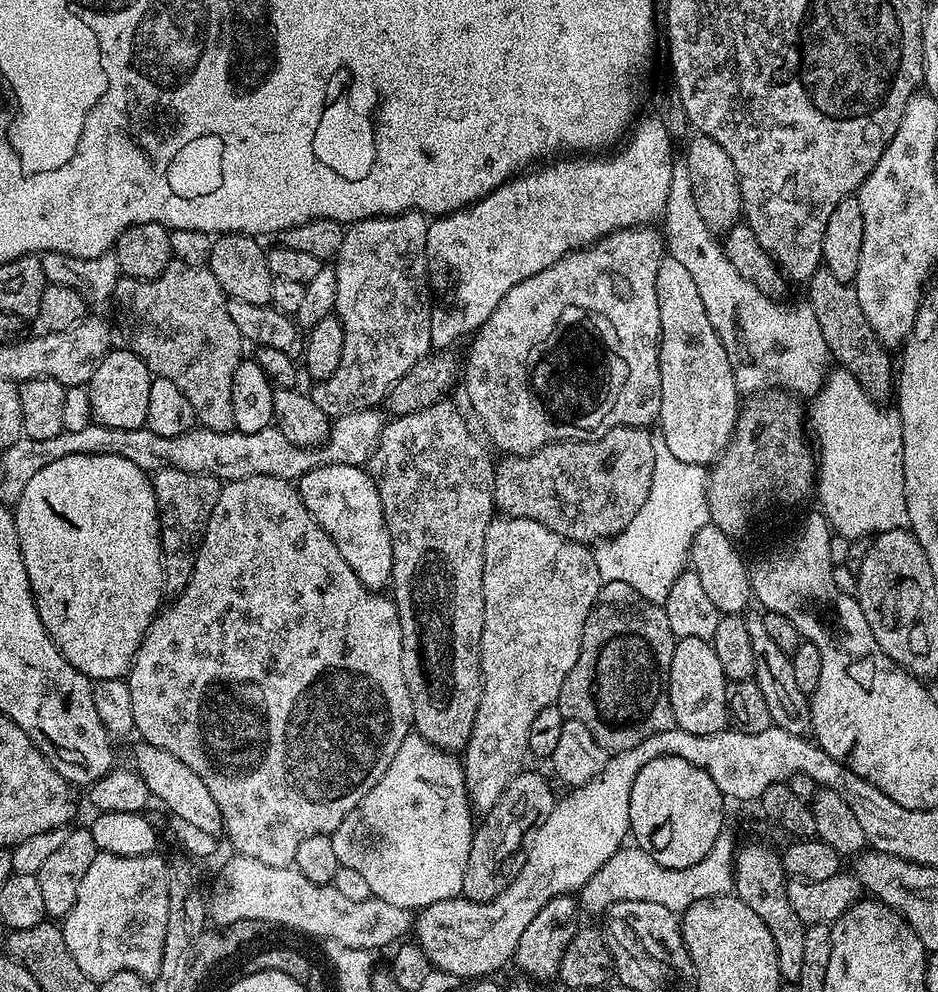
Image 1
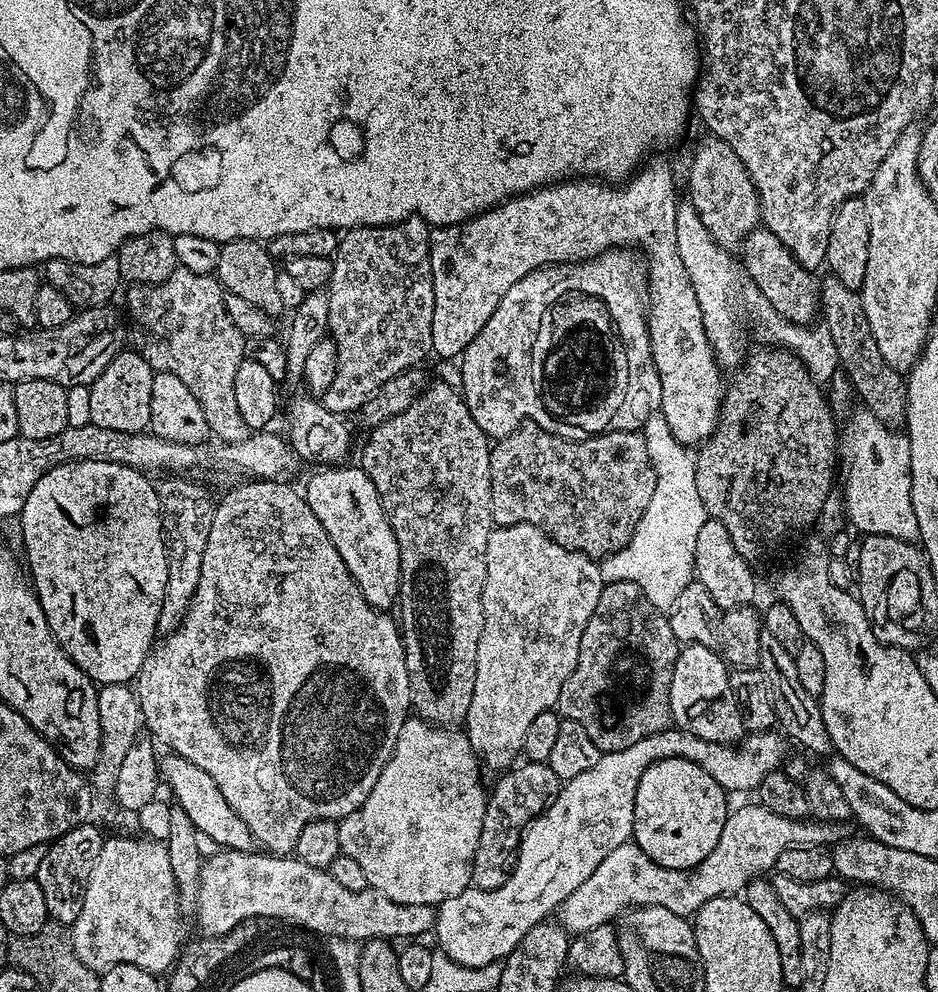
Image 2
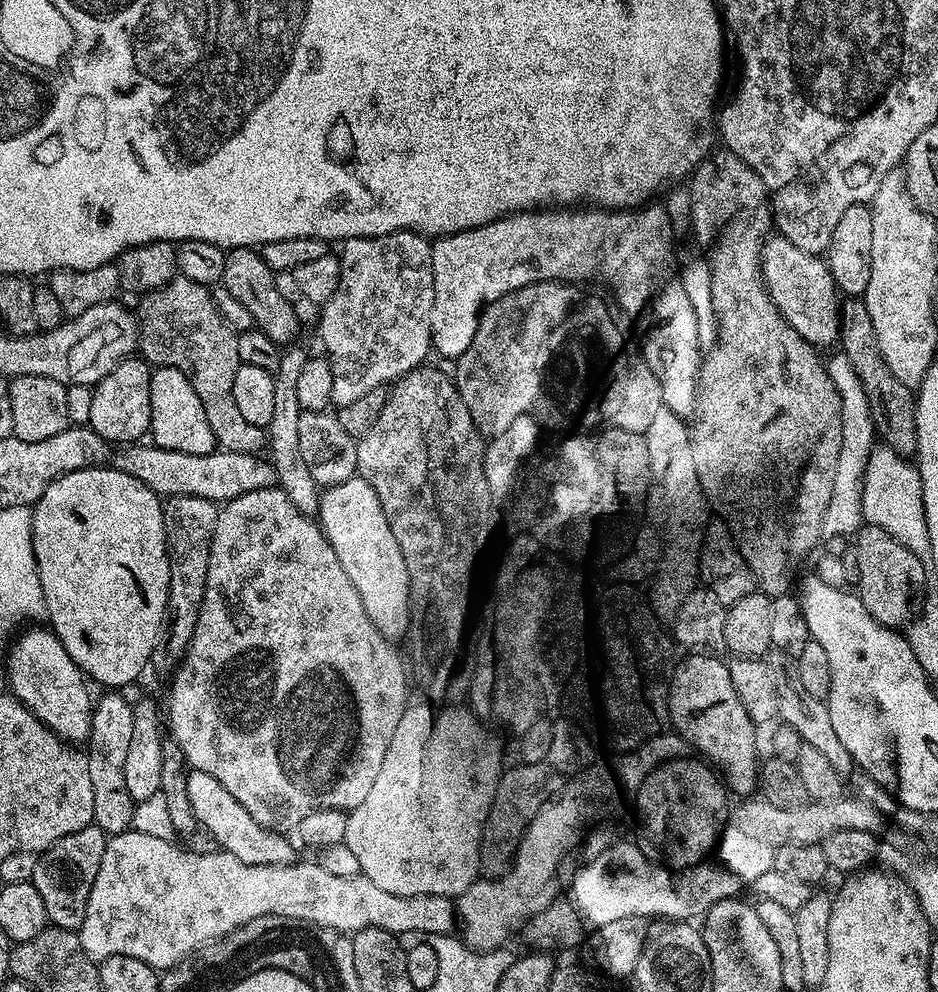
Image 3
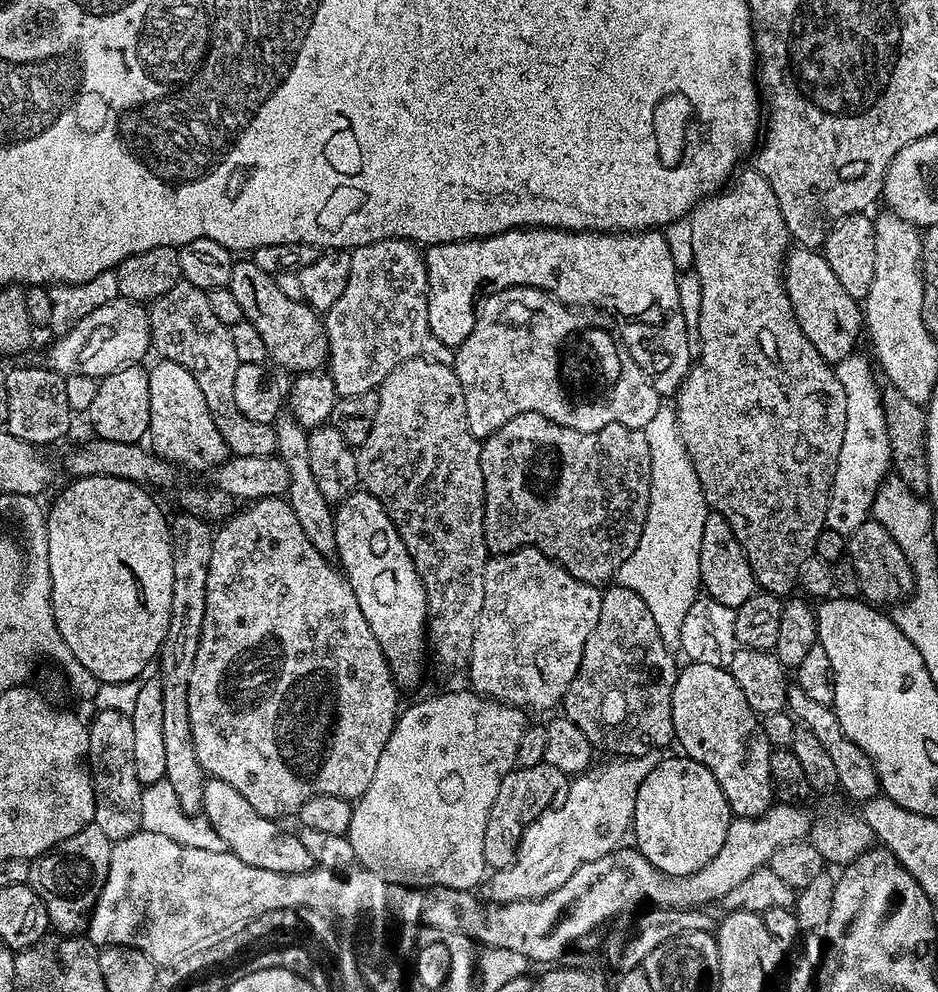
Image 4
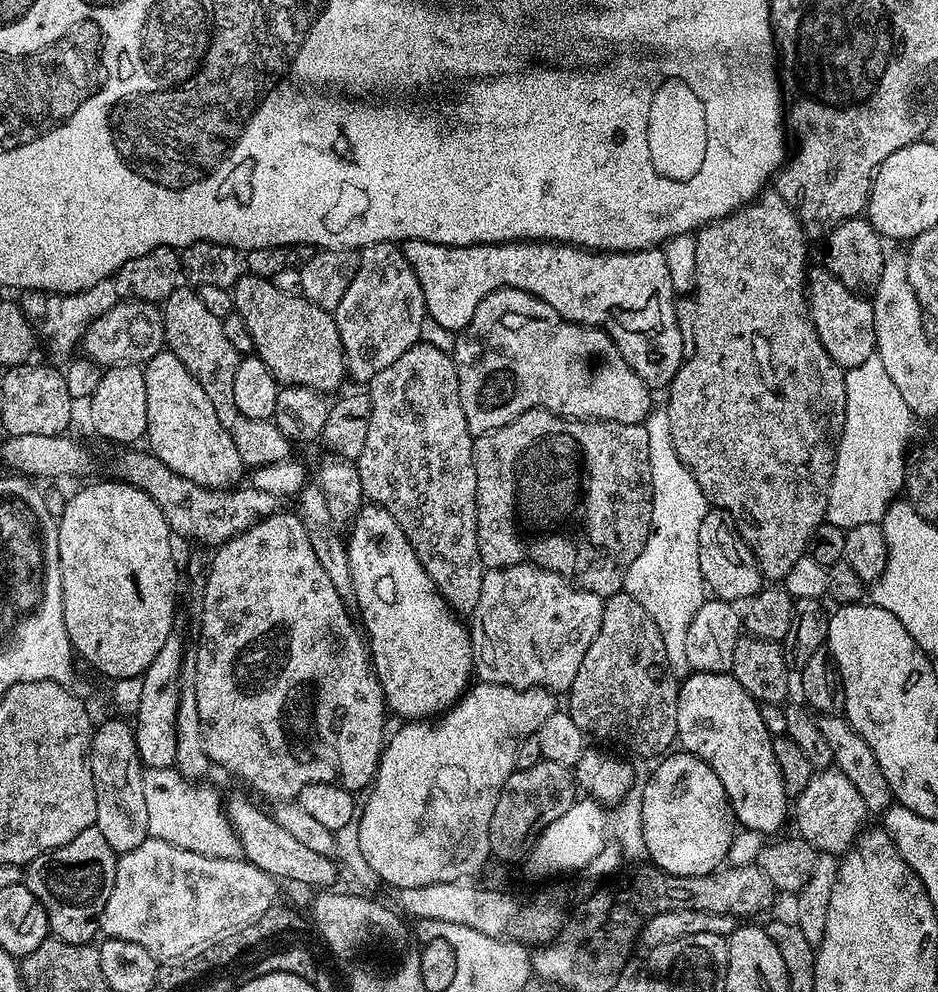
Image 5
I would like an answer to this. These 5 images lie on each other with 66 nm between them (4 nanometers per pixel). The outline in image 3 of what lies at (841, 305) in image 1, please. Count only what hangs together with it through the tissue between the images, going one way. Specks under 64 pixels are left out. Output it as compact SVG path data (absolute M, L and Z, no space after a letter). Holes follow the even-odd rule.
M848 298L840 309L840 339L838 348L854 368L854 374L862 384L869 413L876 424L879 439L899 456L912 458L916 455L918 434L916 433L916 398L913 389L894 378L882 350L878 350L878 338L874 334L874 322L870 322L870 310L866 310L863 299Z

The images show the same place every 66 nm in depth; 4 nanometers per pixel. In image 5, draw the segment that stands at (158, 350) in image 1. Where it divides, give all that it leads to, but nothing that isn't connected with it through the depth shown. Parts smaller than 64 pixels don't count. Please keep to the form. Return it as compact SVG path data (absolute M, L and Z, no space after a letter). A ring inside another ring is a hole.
M181 286L162 302L164 313L164 343L167 351L173 352L190 370L193 378L202 386L210 406L214 406L214 414L218 414L218 422L234 438L234 446L238 446L238 454L249 469L270 466L274 462L282 462L293 455L294 445L278 430L272 420L255 420L246 418L242 410L234 403L234 370L238 370L242 356L230 346L226 334L222 331L222 320L214 318L210 310L206 310L199 291L192 286Z

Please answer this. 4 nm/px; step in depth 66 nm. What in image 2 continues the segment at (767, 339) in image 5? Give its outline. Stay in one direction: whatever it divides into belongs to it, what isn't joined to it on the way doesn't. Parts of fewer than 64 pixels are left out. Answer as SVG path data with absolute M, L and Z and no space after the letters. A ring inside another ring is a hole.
M708 134L705 137L705 140L700 145L696 144L694 148L693 165L686 196L717 243L727 250L739 249L746 237L761 223L760 199L746 166L742 166L742 158L738 158L738 154L734 154L734 150L730 150L730 146L726 146L726 142L722 142L717 136ZM762 350L766 352L753 351L744 361L742 367L735 373L737 375L730 380L724 389L724 401L720 404L720 421L712 435L699 445L696 457L696 481L698 482L698 498L702 498L702 506L708 511L711 519L722 522L726 531L730 533L738 554L749 562L756 562L759 556L767 554L771 548L779 546L783 540L804 532L808 527L815 525L820 519L820 511L826 506L829 496L833 495L832 470L836 458L836 420L834 409L826 395L825 389L819 383L812 380L812 375L804 367L802 361L793 353L785 350Z

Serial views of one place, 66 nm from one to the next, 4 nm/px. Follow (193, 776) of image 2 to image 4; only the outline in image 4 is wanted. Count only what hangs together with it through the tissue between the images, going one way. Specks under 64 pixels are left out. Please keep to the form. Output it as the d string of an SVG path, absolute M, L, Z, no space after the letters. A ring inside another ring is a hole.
M211 778L204 782L204 803L202 814L208 819L213 830L222 838L225 849L233 852L246 866L258 866L262 870L274 870L278 874L302 874L312 867L310 853L302 846L299 835L295 831L287 832L274 820L266 819L230 782L222 782Z

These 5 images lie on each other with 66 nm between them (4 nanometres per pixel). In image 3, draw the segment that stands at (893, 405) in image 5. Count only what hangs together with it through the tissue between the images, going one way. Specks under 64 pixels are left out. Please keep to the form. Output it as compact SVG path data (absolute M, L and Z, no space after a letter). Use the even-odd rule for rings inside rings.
M836 352L831 359L828 358L826 367L830 374L830 380L838 390L842 400L842 450L838 453L838 466L834 470L834 491L830 494L830 506L826 506L826 514L822 518L822 537L842 536L851 537L860 531L862 527L862 486L864 485L864 471L868 465L868 456L878 440L876 424L869 413L869 404L866 402L862 384L854 374L854 368L844 353Z

